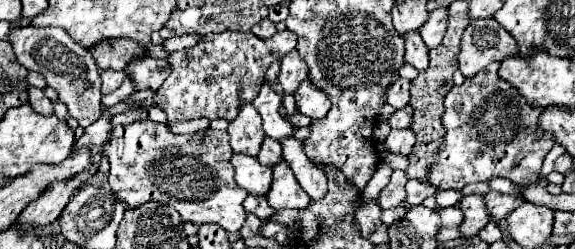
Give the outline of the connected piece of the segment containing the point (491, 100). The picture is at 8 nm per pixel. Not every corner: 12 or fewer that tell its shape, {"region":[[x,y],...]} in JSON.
{"region":[[499,63],[445,97],[437,189],[539,179],[555,143]]}

